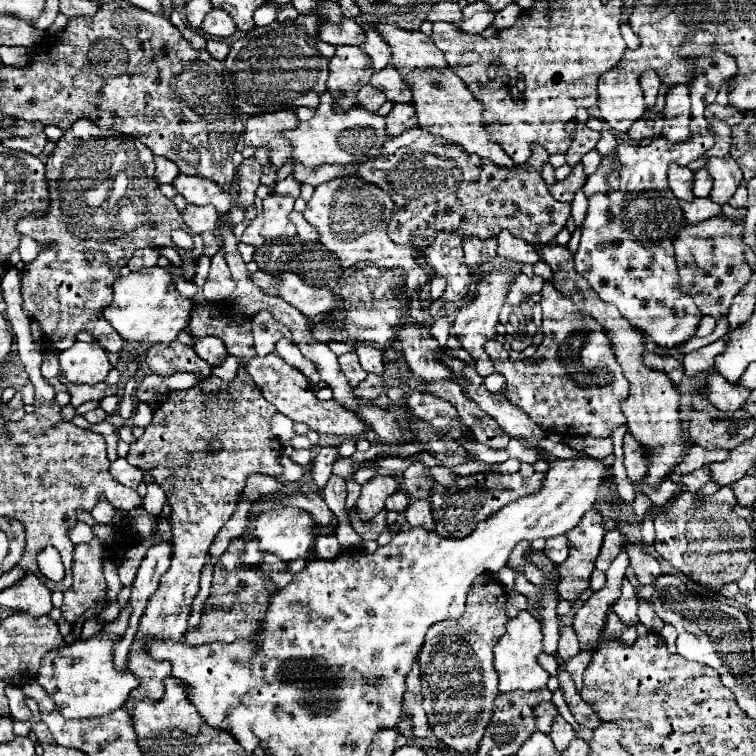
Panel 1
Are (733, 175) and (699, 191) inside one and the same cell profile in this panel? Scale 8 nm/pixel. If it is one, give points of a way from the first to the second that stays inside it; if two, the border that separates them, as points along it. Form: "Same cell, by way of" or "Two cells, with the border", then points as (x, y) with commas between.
Two cells, with the border (705, 166), (708, 170), (708, 173), (712, 176), (712, 179), (714, 180), (713, 189), (710, 193), (710, 198)

